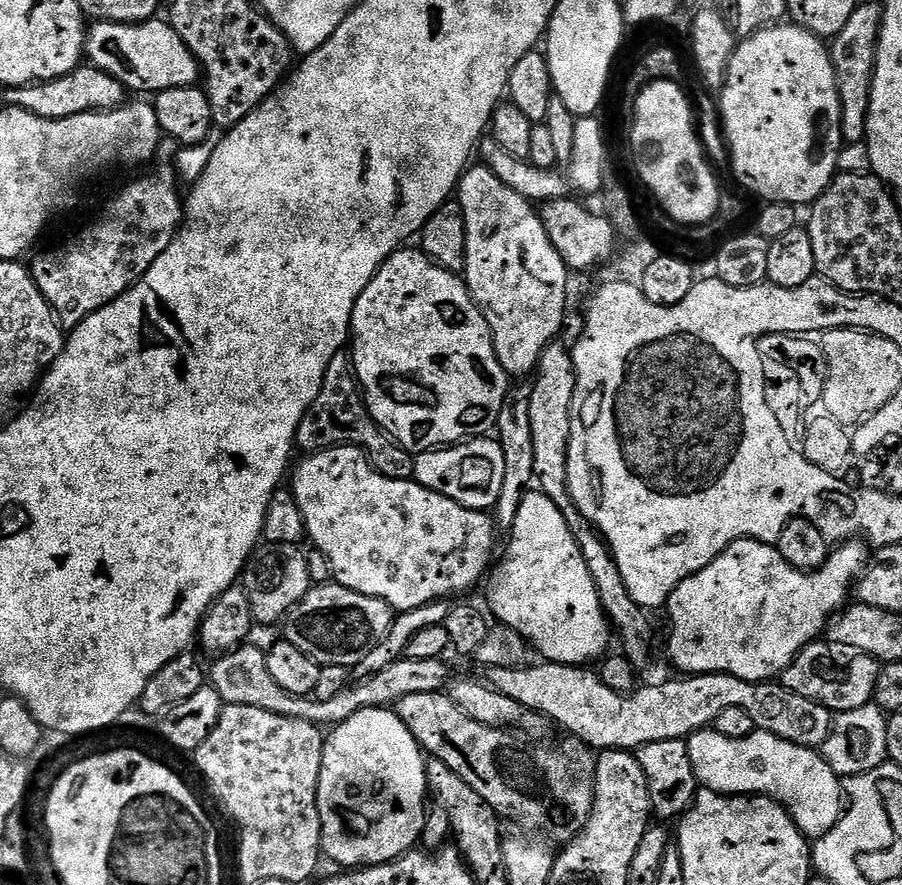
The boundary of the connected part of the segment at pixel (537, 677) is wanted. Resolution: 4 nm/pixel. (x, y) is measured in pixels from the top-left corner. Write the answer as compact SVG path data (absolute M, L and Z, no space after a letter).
M539 662L533 668L529 666L492 666L487 669L488 677L486 677L487 683L491 687L495 688L497 692L506 694L506 698L514 698L514 702L518 702L521 708L529 712L538 712L541 716L552 720L556 724L561 724L565 728L569 737L581 740L584 744L587 744L589 748L593 750L607 750L609 748L623 748L625 750L635 750L644 744L650 742L666 742L667 740L683 740L685 738L691 738L695 732L705 731L709 726L715 725L718 714L722 714L722 710L730 710L730 706L738 706L742 710L746 710L746 714L750 714L750 718L754 718L757 729L761 732L769 732L774 734L778 738L786 738L786 742L794 742L798 746L806 746L807 748L819 749L826 742L826 738L830 734L832 729L832 722L834 714L826 706L822 706L818 702L814 702L810 698L802 698L802 694L794 694L788 688L785 688L783 683L780 682L761 682L758 684L751 684L746 682L742 678L732 676L728 672L704 672L700 676L694 676L691 674L684 674L681 680L664 680L661 684L648 684L637 687L635 690L627 692L616 692L611 689L610 686L606 686L606 682L603 681L601 673L594 670L591 672L591 667L577 666L575 664L553 664L551 662Z

